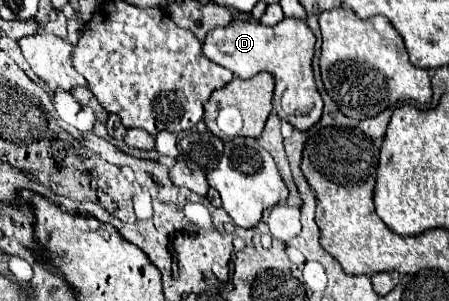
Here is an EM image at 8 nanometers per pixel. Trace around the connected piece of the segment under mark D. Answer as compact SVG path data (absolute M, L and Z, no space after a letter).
M284 18L276 26L264 26L262 22L232 20L224 28L214 28L202 42L202 52L212 62L228 68L238 78L250 78L258 72L270 72L276 80L274 88L274 112L280 120L290 122L296 130L308 130L322 116L322 98L314 84L312 56L316 36L306 22L296 18Z

